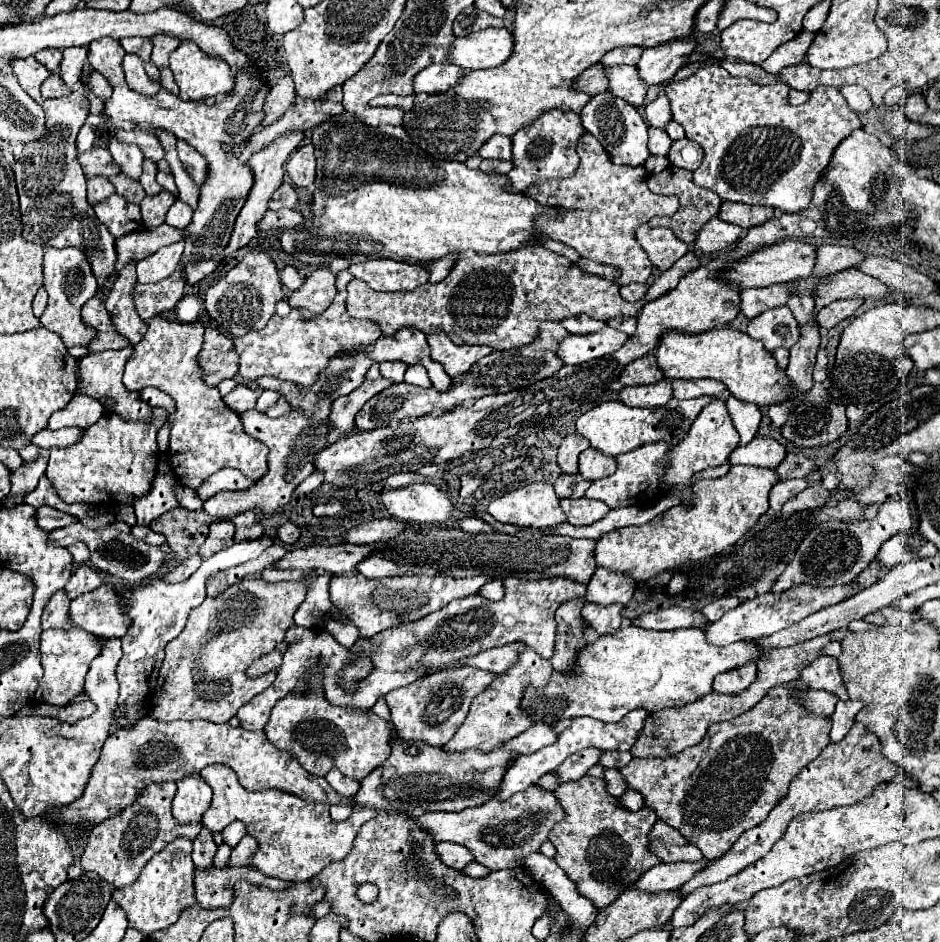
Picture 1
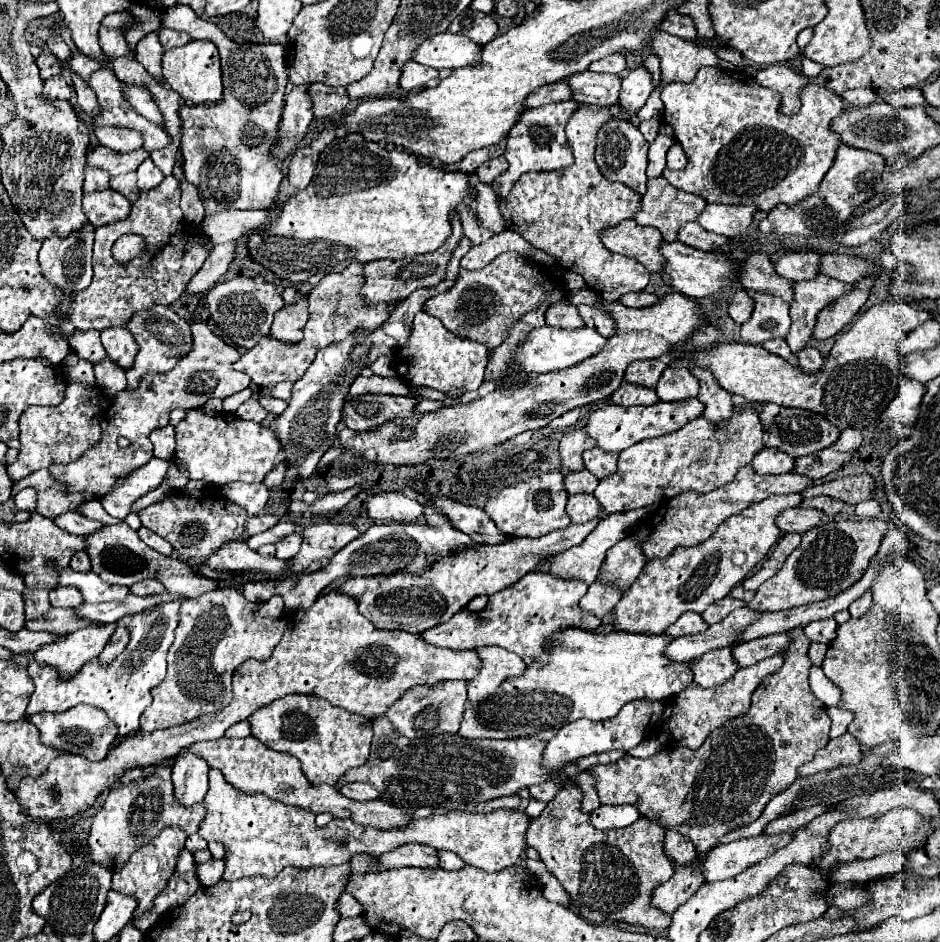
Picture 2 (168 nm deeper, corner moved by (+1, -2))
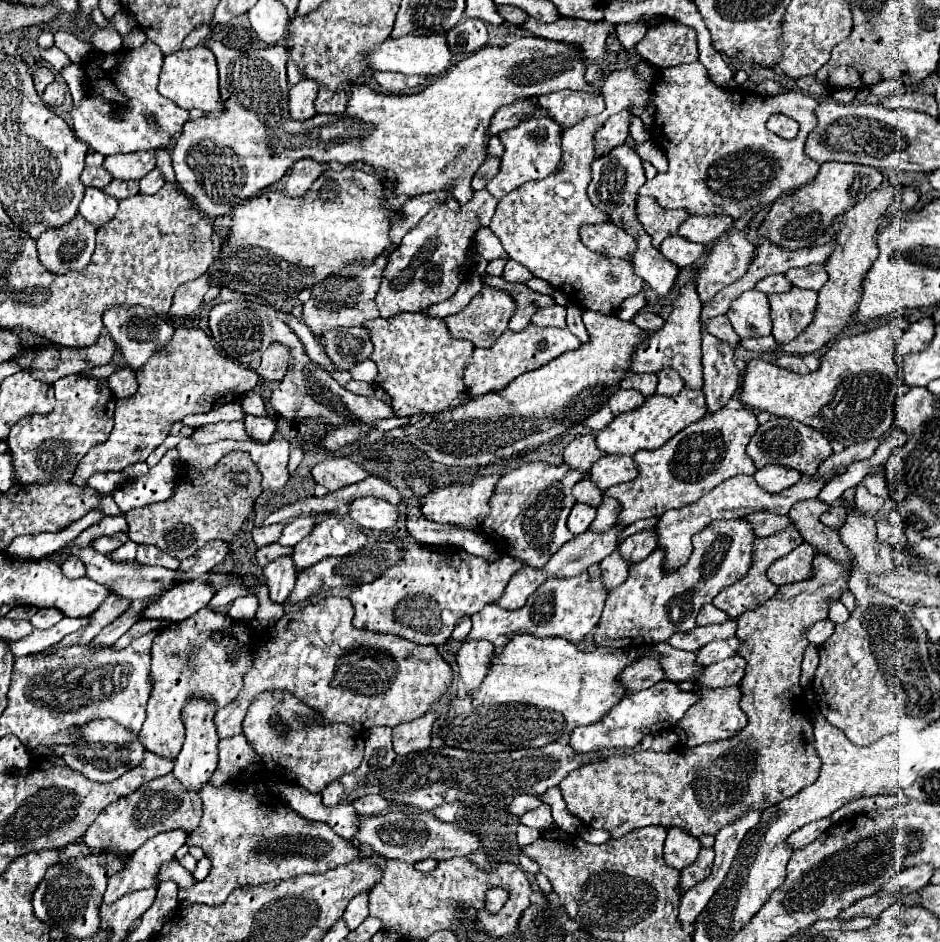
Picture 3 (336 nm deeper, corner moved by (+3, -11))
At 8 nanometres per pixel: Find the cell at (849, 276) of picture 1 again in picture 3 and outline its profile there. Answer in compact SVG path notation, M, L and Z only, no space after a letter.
M792 288L786 294L770 294L770 310L774 316L772 336L778 344L788 344L812 322L818 304L818 292Z

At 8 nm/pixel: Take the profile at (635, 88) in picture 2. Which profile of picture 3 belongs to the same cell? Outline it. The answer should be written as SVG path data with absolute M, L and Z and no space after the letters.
M630 108L610 116L602 128L598 128L596 132L596 156L602 156L606 154L610 148L622 144L628 136L628 128L630 128L630 118L634 114L630 112Z

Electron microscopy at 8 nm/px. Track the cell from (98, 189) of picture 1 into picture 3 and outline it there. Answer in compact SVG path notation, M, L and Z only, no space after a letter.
M86 166L84 168L84 172L82 172L82 184L84 186L92 186L92 188L98 188L98 190L102 190L106 184L110 184L110 180L112 180L112 176L102 168L102 166Z

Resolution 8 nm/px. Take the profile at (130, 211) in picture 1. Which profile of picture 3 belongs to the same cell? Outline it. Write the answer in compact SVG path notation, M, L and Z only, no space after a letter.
M86 188L86 194L80 202L78 212L94 226L94 228L102 228L104 224L108 224L116 212L118 212L118 200L108 196L102 190L96 188Z

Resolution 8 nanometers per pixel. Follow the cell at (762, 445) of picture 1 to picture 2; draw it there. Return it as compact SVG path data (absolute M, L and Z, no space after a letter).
M762 449L754 459L752 467L760 475L782 475L794 469L794 459L778 449Z

